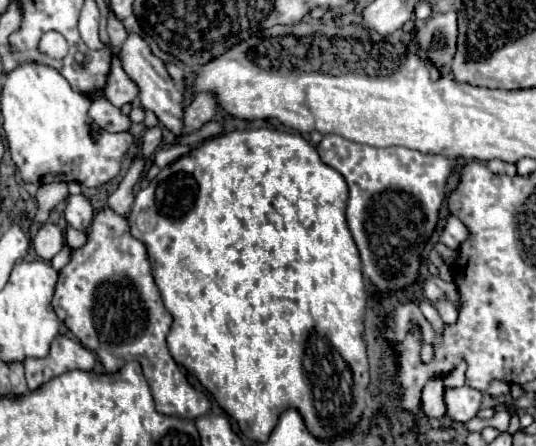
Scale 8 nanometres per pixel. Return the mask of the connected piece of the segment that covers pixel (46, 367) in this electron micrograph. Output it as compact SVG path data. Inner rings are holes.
M57 336L51 344L51 352L47 358L25 360L25 376L29 390L39 390L45 382L69 370L93 372L95 364L97 364L95 354L89 348L85 348L73 338Z

